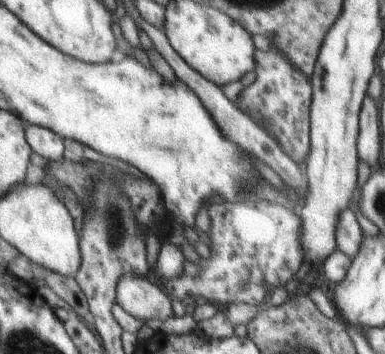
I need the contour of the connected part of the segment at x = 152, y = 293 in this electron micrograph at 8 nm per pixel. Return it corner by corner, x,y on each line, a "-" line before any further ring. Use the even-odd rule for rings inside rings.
121,276
116,282
115,302
129,316
146,320
164,320
173,316
170,298
163,291
142,276

